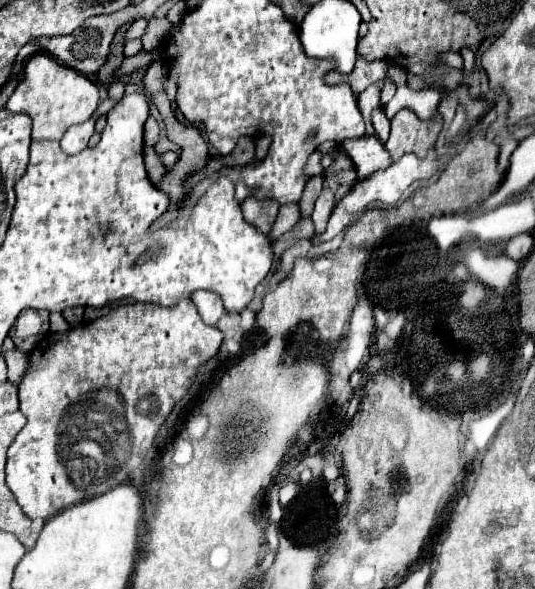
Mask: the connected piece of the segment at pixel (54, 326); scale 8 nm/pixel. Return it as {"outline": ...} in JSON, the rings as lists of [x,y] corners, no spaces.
{"outline":[[[51,312],[50,313],[50,331],[52,333],[63,333],[72,328],[62,316],[61,313]]]}

